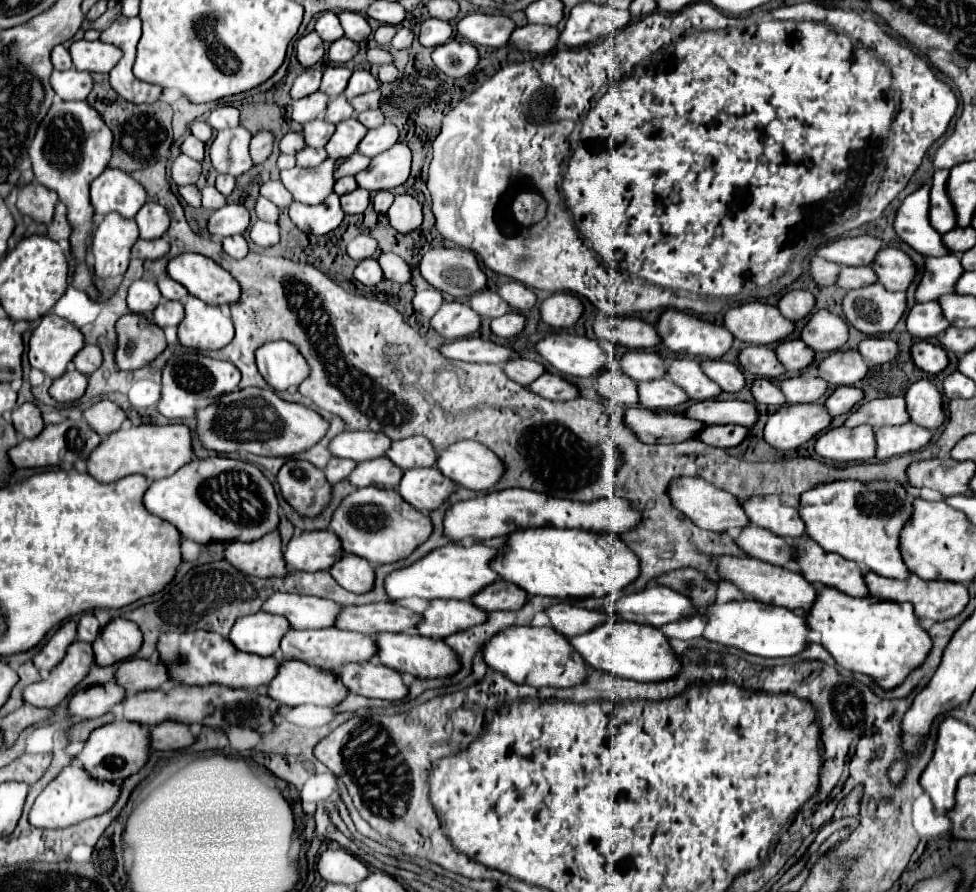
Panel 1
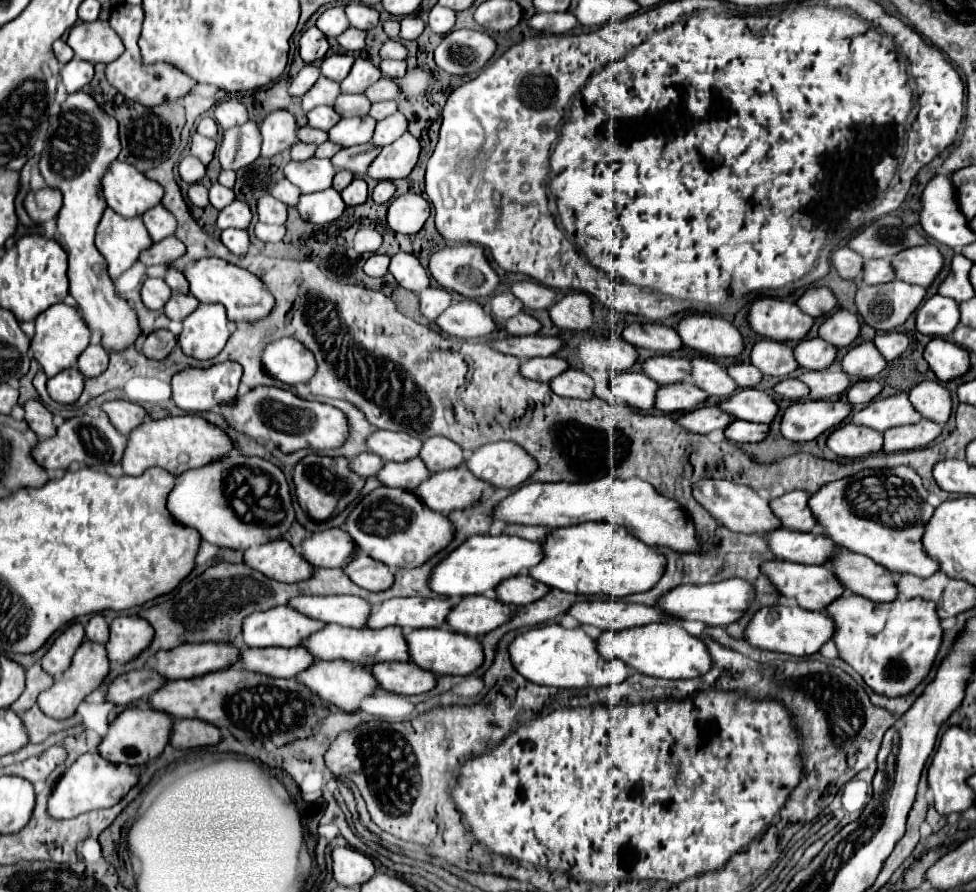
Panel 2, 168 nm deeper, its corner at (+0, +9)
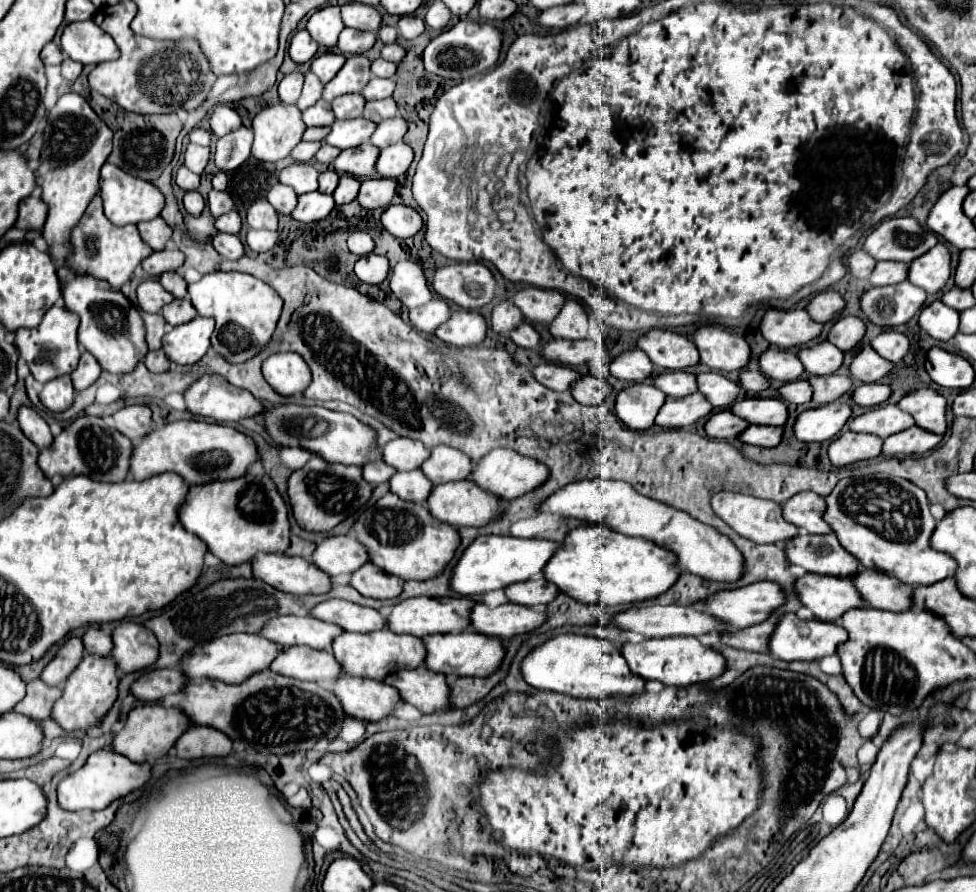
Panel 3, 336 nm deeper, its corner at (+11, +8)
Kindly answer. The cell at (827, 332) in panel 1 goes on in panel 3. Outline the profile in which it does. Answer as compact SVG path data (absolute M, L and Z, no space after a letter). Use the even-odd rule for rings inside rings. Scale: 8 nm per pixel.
M845 316L837 320L829 332L829 342L835 344L839 350L849 352L853 350L865 336L867 324L857 316Z

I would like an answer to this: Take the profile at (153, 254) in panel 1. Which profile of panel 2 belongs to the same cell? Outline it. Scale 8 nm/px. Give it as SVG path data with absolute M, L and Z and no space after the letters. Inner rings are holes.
M166 237L158 243L152 243L148 249L144 249L140 253L140 261L150 267L150 265L166 265L172 263L174 259L178 259L182 253L186 251L184 243L178 241L176 237Z

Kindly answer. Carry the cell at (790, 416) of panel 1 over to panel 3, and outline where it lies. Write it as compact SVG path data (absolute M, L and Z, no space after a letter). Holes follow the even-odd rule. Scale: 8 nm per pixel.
M831 402L821 408L799 414L795 422L795 436L801 442L825 442L841 432L853 410L845 402Z

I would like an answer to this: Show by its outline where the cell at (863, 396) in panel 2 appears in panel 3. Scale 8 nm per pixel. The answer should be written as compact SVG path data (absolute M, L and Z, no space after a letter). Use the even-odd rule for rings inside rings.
M861 384L853 392L853 400L861 408L875 408L887 402L891 396L891 386L887 384Z

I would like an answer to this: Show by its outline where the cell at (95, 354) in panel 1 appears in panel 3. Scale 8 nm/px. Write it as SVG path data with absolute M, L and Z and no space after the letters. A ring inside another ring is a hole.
M83 352L77 370L71 374L71 380L73 380L75 390L79 392L79 390L89 388L93 382L97 382L99 376L101 376L101 366L99 366L99 362L97 362L95 356L91 356L89 352Z

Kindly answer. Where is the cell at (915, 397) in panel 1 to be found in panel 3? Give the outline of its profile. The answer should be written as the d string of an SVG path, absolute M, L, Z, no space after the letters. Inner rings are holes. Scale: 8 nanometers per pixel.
M921 388L917 392L907 394L899 402L899 408L909 412L915 418L919 428L933 434L947 432L947 420L945 420L947 400L933 388Z

